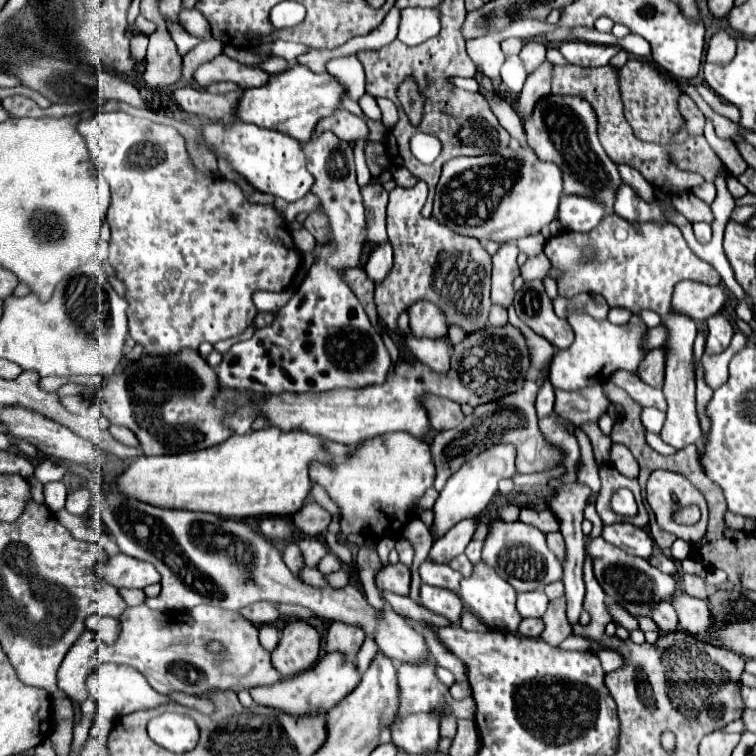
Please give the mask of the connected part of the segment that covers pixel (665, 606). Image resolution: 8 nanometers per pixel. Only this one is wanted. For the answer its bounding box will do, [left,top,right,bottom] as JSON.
[652,601,678,633]

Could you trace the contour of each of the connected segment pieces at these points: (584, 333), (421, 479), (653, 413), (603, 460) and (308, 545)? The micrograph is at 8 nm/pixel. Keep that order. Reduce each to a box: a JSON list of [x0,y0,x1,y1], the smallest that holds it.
[[550,311,646,391],[310,431,436,537],[642,409,664,433],[581,421,612,466],[298,537,328,567]]

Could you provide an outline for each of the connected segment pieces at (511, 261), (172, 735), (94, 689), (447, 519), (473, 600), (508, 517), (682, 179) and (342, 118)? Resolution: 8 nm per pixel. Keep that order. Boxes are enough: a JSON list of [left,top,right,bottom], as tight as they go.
[[492,241,520,307],[148,713,200,753],[88,663,168,721],[434,443,516,535],[458,561,522,633],[498,504,520,522],[552,65,704,189],[314,109,370,143]]

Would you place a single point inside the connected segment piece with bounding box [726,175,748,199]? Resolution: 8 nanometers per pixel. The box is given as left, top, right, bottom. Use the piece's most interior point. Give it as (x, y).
(737, 190)

